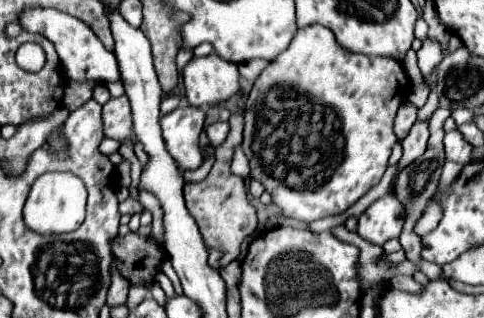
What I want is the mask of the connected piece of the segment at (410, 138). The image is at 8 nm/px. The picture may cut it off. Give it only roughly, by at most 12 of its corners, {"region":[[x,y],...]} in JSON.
{"region":[[415,123],[403,139],[403,157],[399,161],[393,191],[399,171],[419,159],[427,149],[427,123]]}

